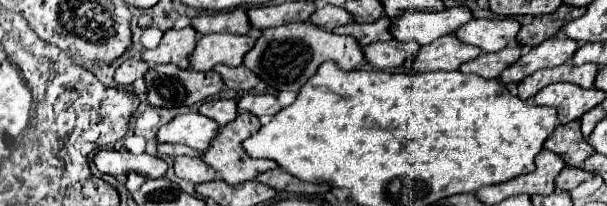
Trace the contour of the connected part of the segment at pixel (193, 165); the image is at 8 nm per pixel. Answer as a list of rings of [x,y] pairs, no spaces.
[[[176,157],[174,173],[176,173],[176,177],[188,179],[196,185],[216,179],[216,173],[210,171],[210,167],[204,167],[204,163],[200,163],[198,157]]]

